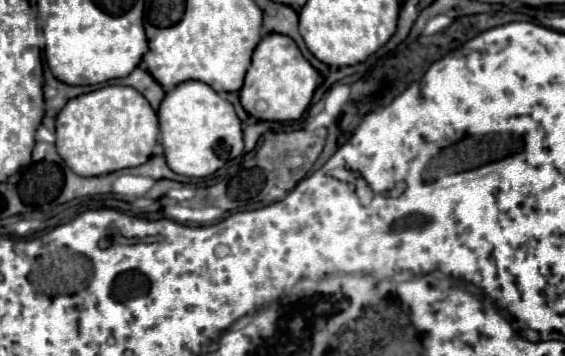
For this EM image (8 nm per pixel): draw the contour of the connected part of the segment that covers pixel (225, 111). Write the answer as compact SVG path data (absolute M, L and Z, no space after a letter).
M184 81L168 91L160 103L158 119L164 155L174 173L186 177L208 177L228 159L238 157L244 149L242 125L232 103L222 99L202 81Z

